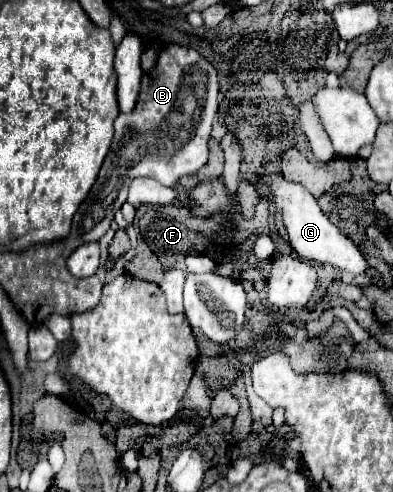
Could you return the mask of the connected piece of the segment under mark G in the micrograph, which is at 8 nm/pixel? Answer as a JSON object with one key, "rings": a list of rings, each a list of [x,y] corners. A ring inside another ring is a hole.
{"rings":[[[262,176],[264,184],[270,188],[272,194],[272,204],[276,210],[282,212],[288,236],[290,236],[290,246],[296,250],[296,254],[304,260],[314,260],[318,264],[330,264],[334,268],[352,272],[352,274],[364,274],[368,268],[368,262],[360,250],[336,224],[328,220],[328,216],[320,210],[318,200],[300,184],[288,182],[280,176]]]}

